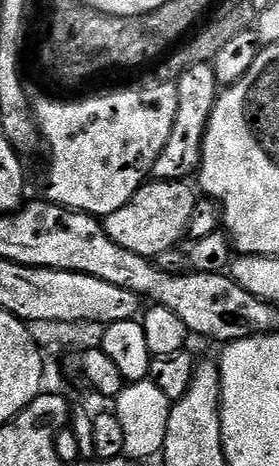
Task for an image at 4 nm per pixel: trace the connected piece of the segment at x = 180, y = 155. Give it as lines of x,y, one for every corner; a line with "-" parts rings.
211,64
189,67
174,84
177,87
179,104
177,119
173,123
173,131
169,131
169,143
161,147
161,155
157,155
157,163
153,163
151,168
151,177
156,181
187,181
198,174
205,131
209,127
215,101
221,92

